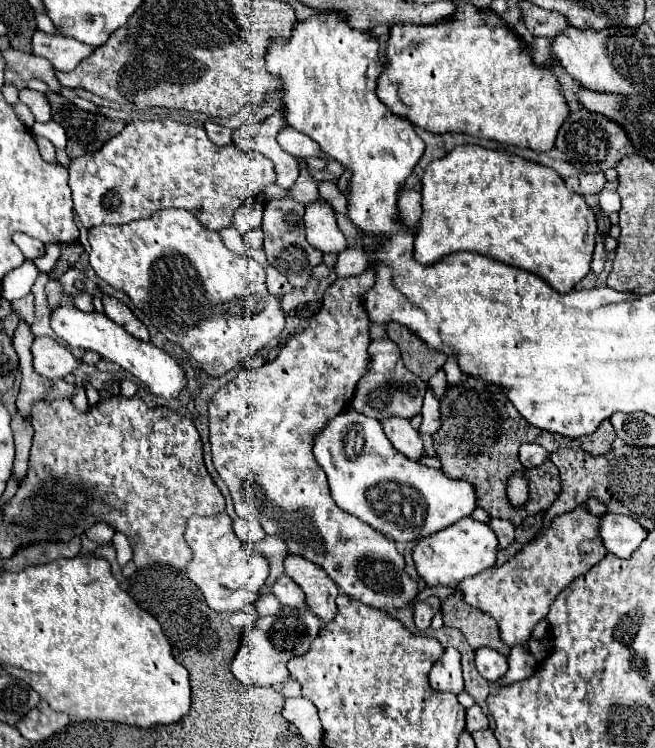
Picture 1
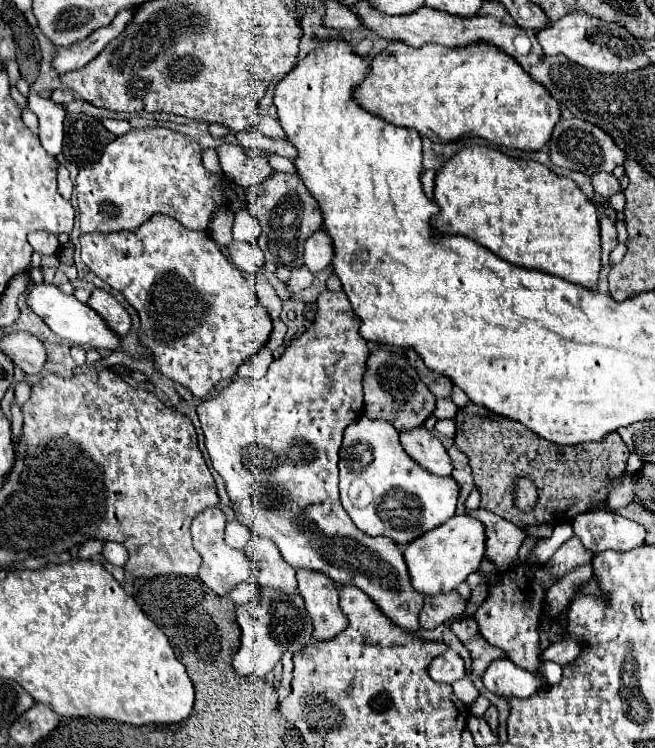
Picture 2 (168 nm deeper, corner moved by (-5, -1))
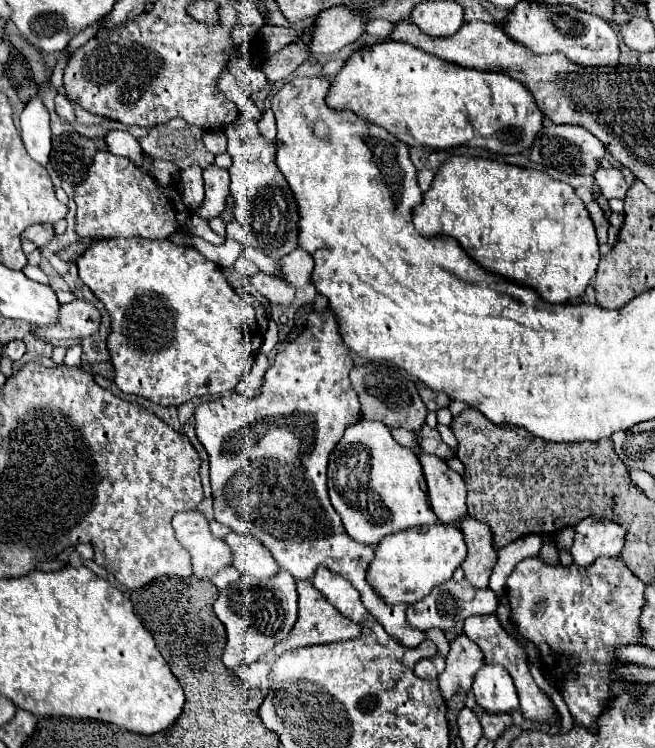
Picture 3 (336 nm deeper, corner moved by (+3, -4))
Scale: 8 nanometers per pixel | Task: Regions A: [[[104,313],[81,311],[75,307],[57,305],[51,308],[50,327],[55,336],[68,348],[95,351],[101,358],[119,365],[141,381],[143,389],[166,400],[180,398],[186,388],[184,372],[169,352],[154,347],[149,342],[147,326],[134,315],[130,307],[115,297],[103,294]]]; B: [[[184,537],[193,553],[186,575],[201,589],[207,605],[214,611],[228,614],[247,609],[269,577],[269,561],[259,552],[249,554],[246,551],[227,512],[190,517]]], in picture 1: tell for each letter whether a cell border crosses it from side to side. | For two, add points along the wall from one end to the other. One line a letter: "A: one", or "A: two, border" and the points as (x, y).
A: two, border (103, 313), (128, 334), (148, 342)
B: one

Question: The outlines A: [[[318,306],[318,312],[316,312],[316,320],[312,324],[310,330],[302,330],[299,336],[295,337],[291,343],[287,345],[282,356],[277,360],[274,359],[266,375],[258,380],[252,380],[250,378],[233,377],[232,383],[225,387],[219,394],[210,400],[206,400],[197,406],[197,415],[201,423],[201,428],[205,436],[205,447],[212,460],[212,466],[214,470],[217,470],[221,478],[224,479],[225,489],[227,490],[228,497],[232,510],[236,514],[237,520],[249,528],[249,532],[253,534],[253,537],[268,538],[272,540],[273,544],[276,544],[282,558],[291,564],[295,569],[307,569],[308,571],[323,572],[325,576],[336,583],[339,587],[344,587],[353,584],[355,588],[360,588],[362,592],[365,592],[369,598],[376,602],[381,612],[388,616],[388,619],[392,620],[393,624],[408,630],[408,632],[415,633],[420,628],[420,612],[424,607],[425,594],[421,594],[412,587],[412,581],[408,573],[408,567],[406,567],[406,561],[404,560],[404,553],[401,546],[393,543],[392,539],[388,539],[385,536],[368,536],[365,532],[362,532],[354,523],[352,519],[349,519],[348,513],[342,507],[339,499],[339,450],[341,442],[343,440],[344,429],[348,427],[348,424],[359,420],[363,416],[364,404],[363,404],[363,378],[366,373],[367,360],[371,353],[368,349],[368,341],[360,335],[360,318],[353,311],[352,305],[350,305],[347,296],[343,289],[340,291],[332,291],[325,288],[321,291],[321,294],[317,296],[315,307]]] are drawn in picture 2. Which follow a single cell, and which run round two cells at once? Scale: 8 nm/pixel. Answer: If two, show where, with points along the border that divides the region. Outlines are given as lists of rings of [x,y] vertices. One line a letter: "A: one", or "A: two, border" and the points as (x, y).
A: one

